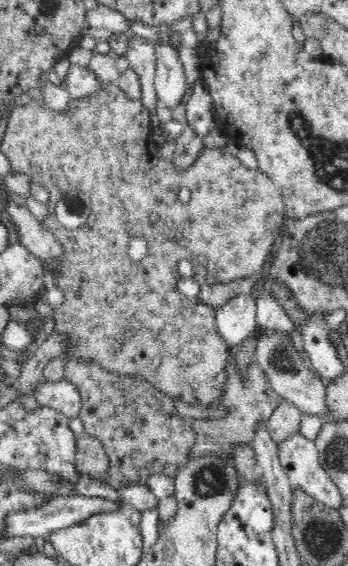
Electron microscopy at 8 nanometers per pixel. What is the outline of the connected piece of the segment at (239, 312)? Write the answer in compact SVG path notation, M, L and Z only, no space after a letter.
M251 293L230 299L215 310L216 328L227 347L239 347L245 339L255 336L260 331L256 323L256 301Z

